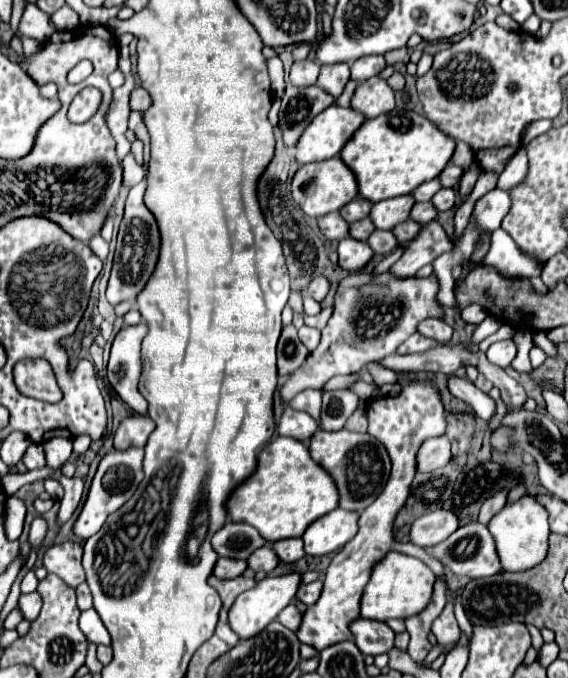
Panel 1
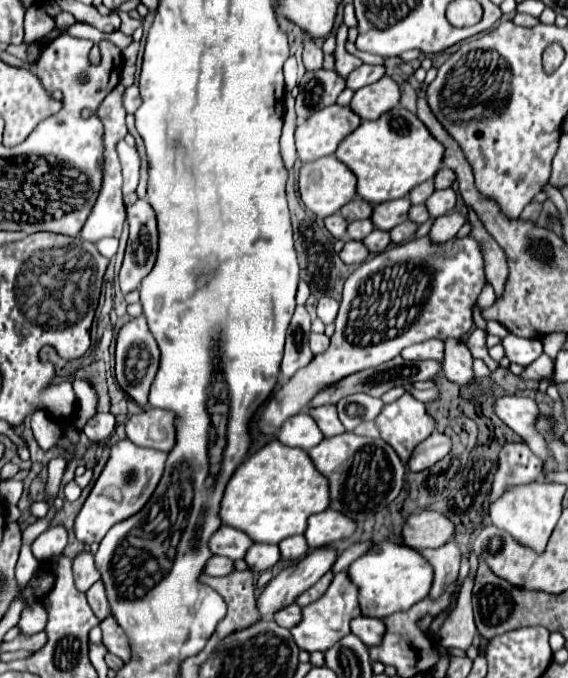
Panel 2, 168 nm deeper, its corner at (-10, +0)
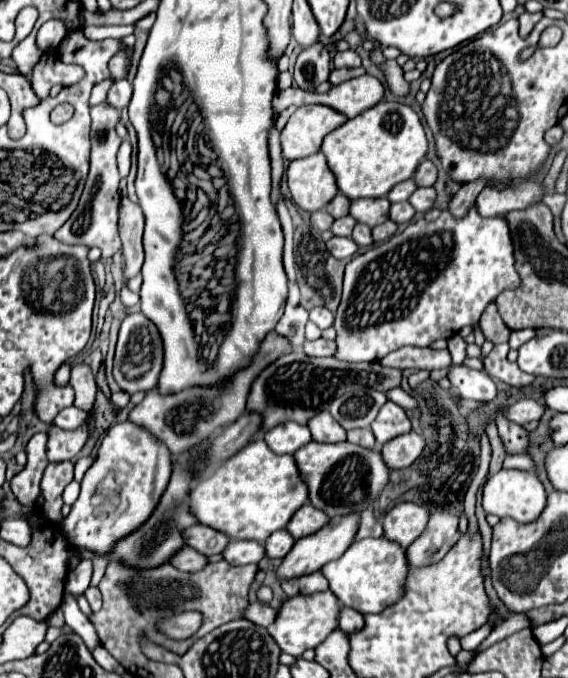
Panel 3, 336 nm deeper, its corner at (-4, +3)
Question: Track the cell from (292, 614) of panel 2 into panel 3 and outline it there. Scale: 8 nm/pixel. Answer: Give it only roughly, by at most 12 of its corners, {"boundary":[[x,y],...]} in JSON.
{"boundary":[[251,601],[243,617],[259,627],[269,627],[277,609]]}

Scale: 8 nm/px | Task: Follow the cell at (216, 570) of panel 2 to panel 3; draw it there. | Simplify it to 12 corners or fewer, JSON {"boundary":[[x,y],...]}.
{"boundary":[[181,547],[169,563],[179,571],[199,571],[207,557],[191,547]]}

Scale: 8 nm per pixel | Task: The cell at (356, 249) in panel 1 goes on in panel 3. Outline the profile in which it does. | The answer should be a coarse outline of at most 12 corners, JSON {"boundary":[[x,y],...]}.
{"boundary":[[331,237],[327,251],[335,259],[349,259],[357,253],[351,237]]}

